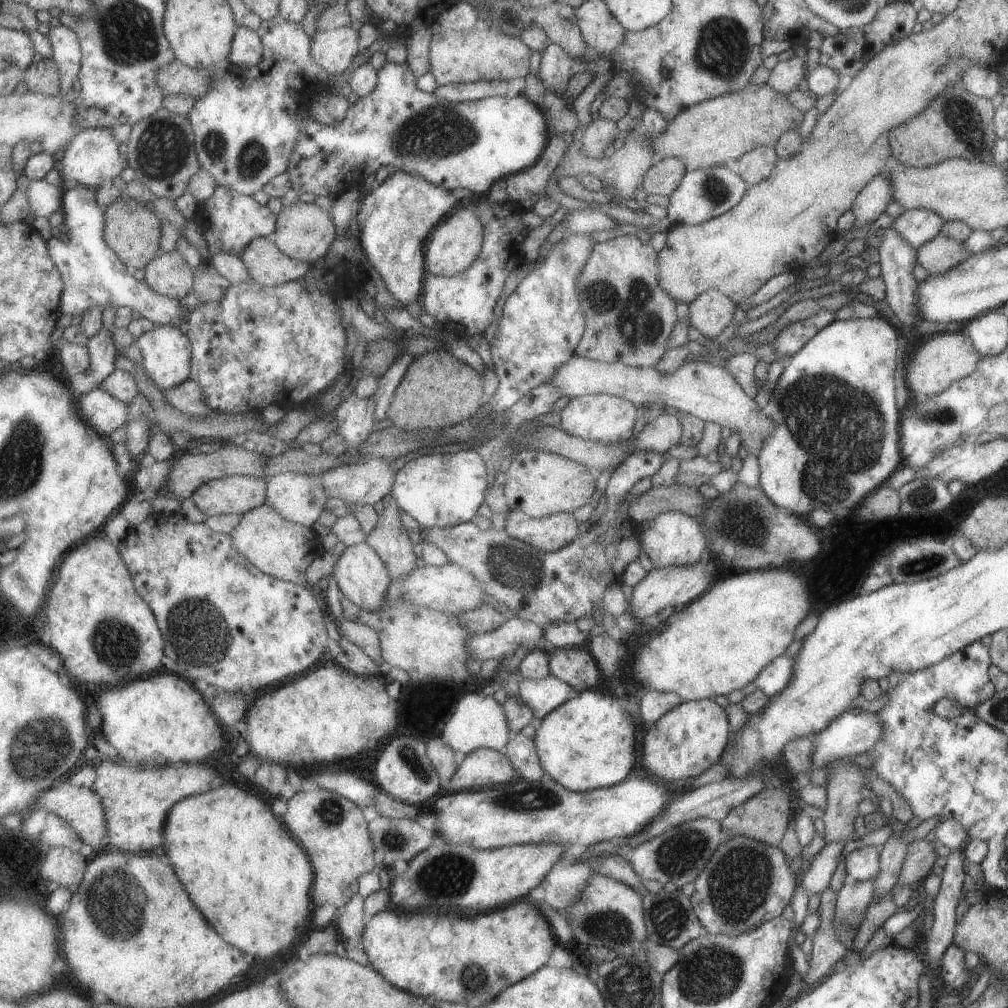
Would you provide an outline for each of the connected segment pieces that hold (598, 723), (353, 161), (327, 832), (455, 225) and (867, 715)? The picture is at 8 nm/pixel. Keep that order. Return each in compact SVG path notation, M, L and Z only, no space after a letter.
M595 688L581 691L579 696L570 698L534 724L537 729L534 741L543 768L569 790L581 792L616 785L633 766L633 724L613 695L607 696L603 692L597 692Z
M405 62L402 65L395 63L386 63L378 70L377 88L369 94L368 97L360 97L359 100L353 103L348 110L345 120L339 126L329 126L325 123L311 119L306 122L306 126L300 138L298 139L298 146L293 153L290 160L290 165L287 170L288 174L292 176L293 188L298 194L303 192L311 192L316 197L321 195L328 197L338 197L345 191L356 189L361 182L375 172L379 172L381 166L391 167L392 170L404 170L409 174L419 175L426 178L429 182L438 184L444 189L457 190L457 188L468 188L473 193L485 194L487 190L491 190L491 186L497 180L506 180L512 174L527 170L538 163L538 160L543 156L544 150L548 147L550 141L550 120L546 115L545 110L541 108L533 99L530 99L525 93L521 93L516 97L500 96L487 97L486 99L479 99L473 102L452 103L448 100L439 98L435 93L421 92L417 88L417 76L411 72L411 68Z
M323 788L299 790L287 804L289 809L281 819L309 850L313 866L316 866L314 901L318 905L344 907L360 894L360 878L380 868L376 861L376 844L363 808L346 796Z
M460 206L457 212L453 212L436 226L427 241L426 266L428 272L440 277L450 277L471 268L484 247L484 236L485 225L481 218L477 218L477 214L470 208L461 210Z
M847 710L835 717L820 733L813 739L812 764L815 768L823 767L830 762L845 757L855 756L861 752L869 751L870 748L881 738L882 724L878 721L877 713L861 711L859 714L852 714Z

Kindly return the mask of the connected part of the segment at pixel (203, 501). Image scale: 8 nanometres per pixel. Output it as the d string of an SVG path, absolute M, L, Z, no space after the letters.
M249 475L215 479L200 486L192 499L208 517L246 514L268 504L268 481Z

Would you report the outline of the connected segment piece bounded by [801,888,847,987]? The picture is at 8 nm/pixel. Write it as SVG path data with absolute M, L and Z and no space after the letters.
M827 888L820 894L817 915L819 926L812 934L812 951L807 957L809 971L804 981L803 987L814 984L821 980L826 972L841 965L841 960L847 948L836 937L834 931L834 910L836 907L836 892Z

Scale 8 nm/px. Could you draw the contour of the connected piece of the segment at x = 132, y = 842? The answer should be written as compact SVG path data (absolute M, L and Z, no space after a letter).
M121 758L96 762L99 780L91 788L102 796L110 843L123 852L148 854L159 848L165 842L169 810L183 798L211 790L218 781L213 780L215 770L202 762L143 768L121 762Z

